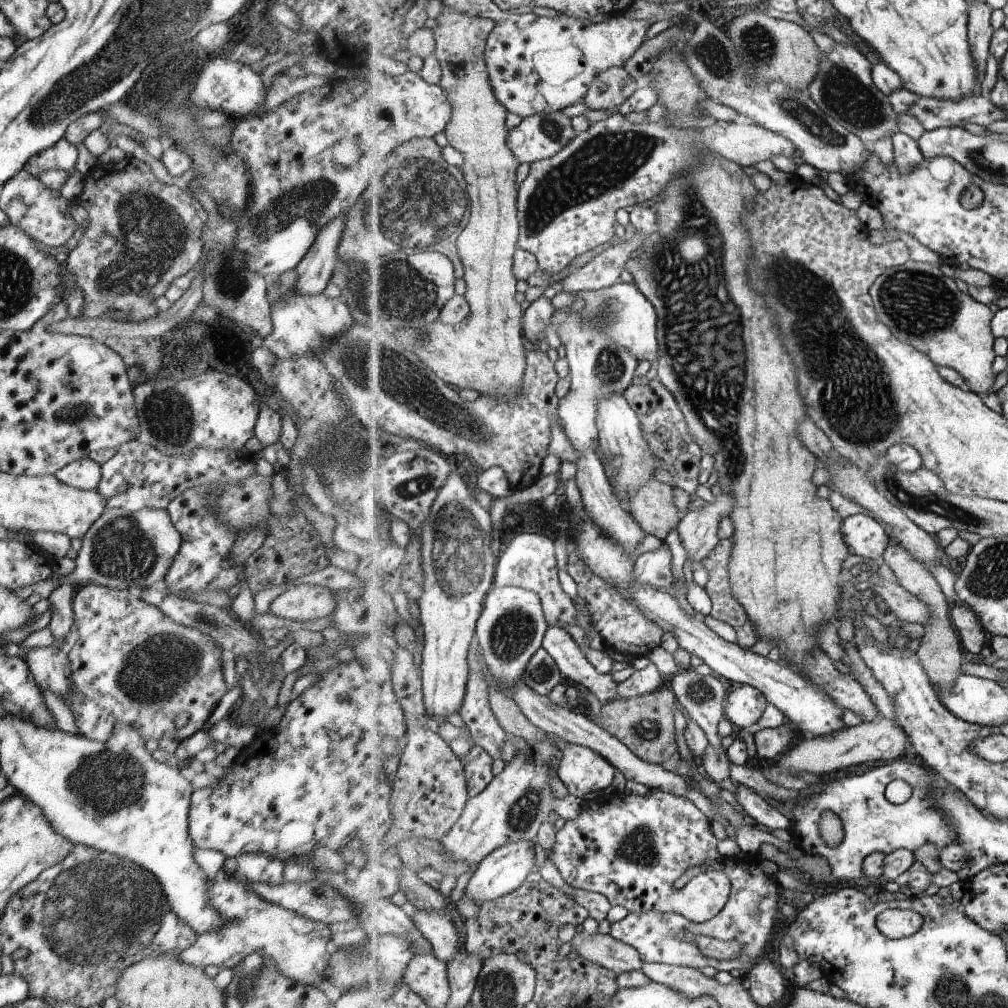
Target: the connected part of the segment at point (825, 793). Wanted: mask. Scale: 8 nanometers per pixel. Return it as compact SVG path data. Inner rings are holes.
M898 760L873 768L856 776L828 782L820 793L805 800L797 798L793 808L793 822L789 826L792 839L806 853L821 855L830 861L832 874L841 880L861 880L864 875L864 860L874 852L886 855L900 849L915 852L926 844L935 844L942 851L947 845L959 842L954 824L937 808L930 797L930 786L938 776L909 760ZM894 780L907 780L914 788L913 796L902 805L893 804L886 797L886 788ZM825 810L836 814L843 826L844 838L834 848L821 838L821 816Z

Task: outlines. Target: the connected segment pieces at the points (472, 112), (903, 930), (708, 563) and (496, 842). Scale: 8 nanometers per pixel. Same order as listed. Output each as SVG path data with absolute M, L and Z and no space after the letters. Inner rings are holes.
M442 3L442 11L436 18L435 28L432 29L436 38L436 57L442 66L442 79L440 85L445 89L448 94L449 102L452 104L452 119L449 121L448 127L445 130L448 144L454 146L457 150L460 150L464 154L464 163L461 166L464 172L468 184L468 193L470 196L470 211L471 216L468 220L465 230L461 233L458 243L458 249L465 265L464 280L467 284L467 290L465 296L470 304L470 315L460 322L459 324L452 325L444 323L440 319L427 323L426 325L415 328L404 328L404 330L393 328L391 329L393 334L411 351L414 352L433 372L444 379L446 383L451 386L455 386L459 391L463 389L475 389L479 391L481 395L493 395L496 399L512 399L517 395L520 395L520 388L522 387L524 374L526 373L528 356L527 348L529 344L525 339L525 334L521 330L521 323L523 323L524 312L523 308L519 306L519 302L515 300L515 294L517 294L517 280L514 272L514 256L518 249L518 243L520 242L520 216L518 215L518 190L515 188L515 176L517 176L517 168L519 168L520 160L515 156L512 148L509 148L508 138L510 135L510 128L508 127L508 110L499 102L495 91L493 90L488 64L486 61L486 48L488 47L488 38L496 27L496 20L492 18L473 16L472 14L458 11L447 3ZM437 348L445 348L445 356L437 356Z
M889 909L878 916L880 931L890 939L913 936L921 930L923 923L922 914L908 909Z
M731 537L721 539L704 560L703 566L709 574L705 587L714 604L713 618L731 625L737 634L737 644L750 648L759 641L760 636L745 607L736 599L730 583L729 565L733 547L734 540Z
M538 730L534 745L526 744L522 752L515 752L505 765L504 771L498 774L492 783L480 795L470 797L463 814L451 832L441 841L443 850L463 859L469 864L479 864L496 848L520 840L537 842L537 835L551 812L559 812L566 821L577 820L586 804L581 800L563 800L557 798L549 786L551 777L559 778L558 768L564 750L571 743L561 735Z

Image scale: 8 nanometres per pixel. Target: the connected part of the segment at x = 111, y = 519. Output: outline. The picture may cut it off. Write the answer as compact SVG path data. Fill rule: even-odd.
M107 509L89 527L81 538L82 544L74 559L75 569L65 582L75 582L75 586L86 583L103 585L114 589L147 588L160 586L165 571L169 568L180 545L180 534L171 522L165 509L139 509L129 512L125 509Z

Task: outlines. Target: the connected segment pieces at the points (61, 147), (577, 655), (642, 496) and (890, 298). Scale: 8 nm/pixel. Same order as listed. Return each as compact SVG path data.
M61 137L53 146L39 151L22 166L23 170L37 177L43 171L71 170L77 160L77 149L67 139Z
M549 627L542 644L557 661L565 679L583 685L602 703L608 703L618 692L613 674L601 674L579 649L575 638L563 627Z
M651 479L634 497L627 499L626 510L646 534L652 534L661 541L673 528L677 530L685 514L675 506L673 487L656 479Z
M913 260L887 269L873 283L871 292L881 322L893 328L893 334L899 340L905 340L907 344L913 344L921 352L927 353L939 368L951 367L958 370L959 374L966 378L973 392L983 394L993 388L997 376L993 370L997 352L995 352L996 336L992 331L992 320L996 312L989 308L989 304L983 304L975 300L971 294L959 290L957 282L945 276L935 265Z

